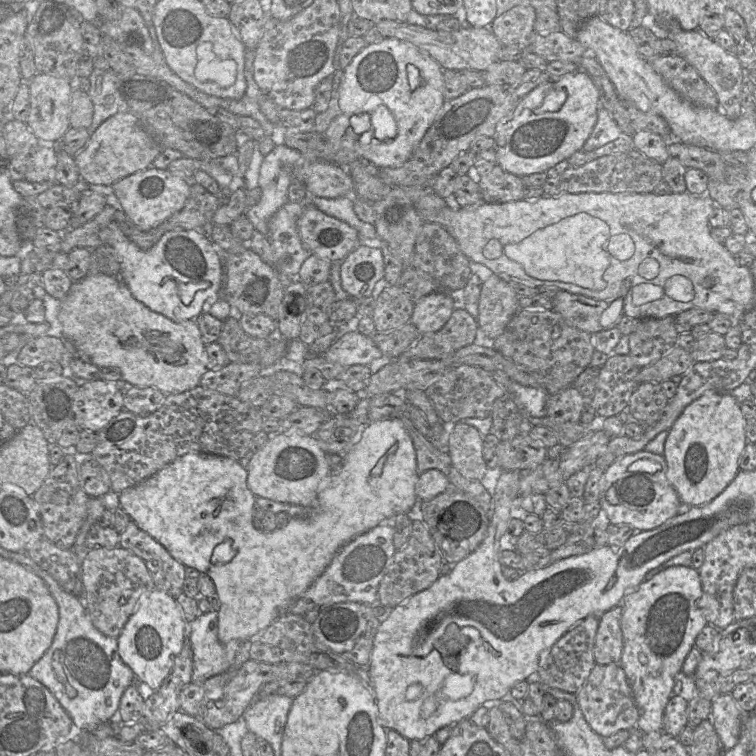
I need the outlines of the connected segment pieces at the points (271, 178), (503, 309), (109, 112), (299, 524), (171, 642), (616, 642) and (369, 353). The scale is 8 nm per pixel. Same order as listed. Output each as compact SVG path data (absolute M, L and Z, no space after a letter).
M276 144L264 157L258 186L262 190L260 201L246 211L255 230L268 233L270 218L288 202L288 188L294 179L294 168L302 162L302 154L285 144Z
M492 274L482 285L477 323L485 335L495 340L520 310L519 295L501 276Z
M94 68L88 77L88 95L94 106L92 123L87 129L90 135L108 118L129 112L126 102L116 88L116 75L110 69Z
M397 418L382 419L382 420L378 420L378 421L375 421L375 422L368 424L365 427L365 429L362 433L360 441L357 444L355 444L344 456L344 464L343 464L341 472L337 476L331 477L331 483L329 484L329 486L327 486L324 490L322 490L320 492L320 494L318 496L317 509L310 511L308 513L308 517L291 517L290 521L288 522L288 524L286 526L284 526L282 528L277 528L273 532L263 533L263 532L256 530L253 527L252 510L253 510L254 505L256 504L256 501L255 501L256 496L249 490L249 488L247 486L247 476L248 476L247 469L244 468L237 460L234 460L232 458L221 456L221 455L208 454L208 453L187 453L185 455L182 455L182 456L176 458L173 462L171 462L170 464L168 464L167 466L165 466L164 468L159 470L157 473L155 473L151 477L149 477L149 478L145 479L144 481L142 481L142 482L140 482L140 483L138 483L138 484L136 484L132 487L129 487L129 488L127 488L127 489L125 489L125 490L123 490L122 492L119 493L120 507L130 516L131 520L133 522L135 522L135 524L141 530L147 532L156 541L158 541L160 544L162 544L167 549L167 551L171 554L171 556L173 556L175 559L177 559L183 565L193 567L193 568L197 569L198 571L200 571L201 573L208 575L212 579L212 581L215 585L215 588L216 588L216 594L217 594L219 601L220 601L220 608L217 612L217 614L218 614L218 633L217 633L217 635L218 635L219 641L223 645L227 644L230 640L251 641L251 640L255 639L263 630L265 630L276 619L278 619L279 617L288 613L289 607L292 604L292 602L298 596L300 596L329 567L329 565L334 560L334 557L341 551L341 549L346 544L351 542L355 537L357 537L357 536L371 530L372 528L378 526L385 519L387 519L391 516L397 516L397 515L400 515L400 514L407 514L413 508L415 503L417 502L416 486L417 486L417 483L418 483L418 480L419 480L419 474L418 474L418 471L417 471L416 450L415 450L414 445L413 445L412 438L409 435L409 433L407 432L403 423Z
M154 588L142 594L136 609L117 637L118 653L136 679L155 690L169 675L175 658L182 650L189 624L185 621L176 598Z
M619 604L604 612L598 623L594 641L594 659L597 664L619 663L623 651L621 616Z
M353 331L337 339L322 356L328 361L350 367L357 364L369 366L373 360L381 358L383 354L372 336Z

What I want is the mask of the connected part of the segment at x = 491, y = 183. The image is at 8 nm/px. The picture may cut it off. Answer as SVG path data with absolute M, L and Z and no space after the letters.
M499 164L488 174L476 177L486 203L501 204L523 199L522 177L505 171Z

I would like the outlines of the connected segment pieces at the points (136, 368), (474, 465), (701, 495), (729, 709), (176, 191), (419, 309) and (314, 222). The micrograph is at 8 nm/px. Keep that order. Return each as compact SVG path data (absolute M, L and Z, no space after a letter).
M86 275L74 281L66 297L60 301L58 319L64 338L74 344L85 361L99 368L116 369L133 386L157 388L166 395L180 394L200 385L201 377L208 371L206 345L196 321L174 322L150 310L134 298L120 276Z
M455 423L448 436L448 454L452 465L464 477L481 480L487 466L483 458L483 437L478 429L463 423Z
M708 392L691 402L668 430L663 457L667 464L666 477L682 504L700 506L718 496L735 478L739 458L747 444L745 419L740 403L728 392Z
M723 694L712 702L710 720L719 737L722 752L738 743L745 725L745 714L731 694Z
M150 167L125 177L112 185L122 210L141 231L149 231L179 212L190 194L191 180L182 178L168 169Z
M435 292L415 303L411 323L421 335L441 330L455 310L455 299L449 293Z
M307 206L297 222L303 246L330 262L342 261L360 245L356 229L315 206Z

